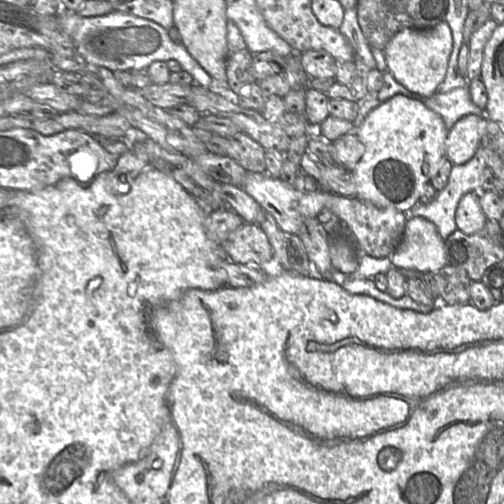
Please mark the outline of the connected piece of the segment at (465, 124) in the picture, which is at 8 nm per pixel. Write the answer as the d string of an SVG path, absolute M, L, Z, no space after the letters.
M466 115L448 130L445 141L445 156L453 165L469 161L481 146L487 118L480 115Z

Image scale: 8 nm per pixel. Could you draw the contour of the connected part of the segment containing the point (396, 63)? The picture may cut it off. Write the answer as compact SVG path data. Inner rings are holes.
M442 21L432 28L405 28L396 33L383 49L388 70L411 92L430 97L444 80L453 48L451 28Z

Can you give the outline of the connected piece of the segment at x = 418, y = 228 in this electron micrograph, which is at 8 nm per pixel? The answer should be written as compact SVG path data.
M408 217L403 236L389 257L397 269L436 273L447 265L444 240L435 225L422 217Z

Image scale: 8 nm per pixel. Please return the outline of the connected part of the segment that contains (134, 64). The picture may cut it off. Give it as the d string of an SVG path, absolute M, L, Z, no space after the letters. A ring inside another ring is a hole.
M63 8L58 13L58 20L61 29L71 37L77 52L90 64L116 72L147 69L155 61L176 60L194 78L194 83L202 87L215 85L212 76L190 55L185 46L174 43L168 30L151 20L118 11L83 17Z

